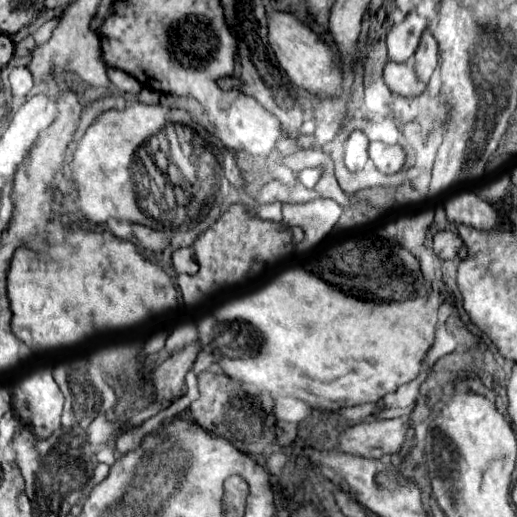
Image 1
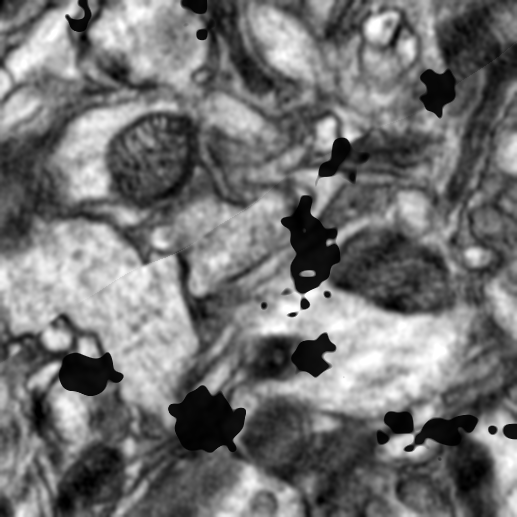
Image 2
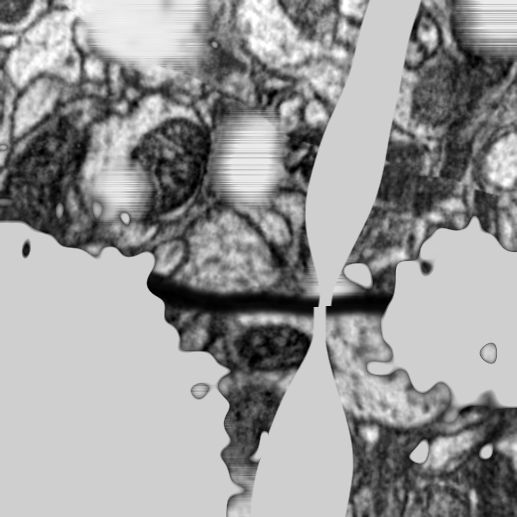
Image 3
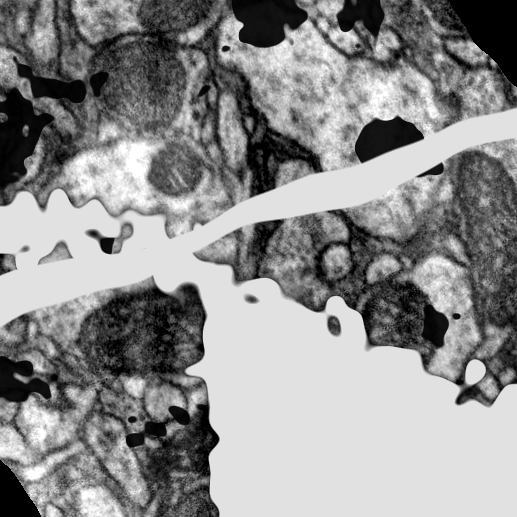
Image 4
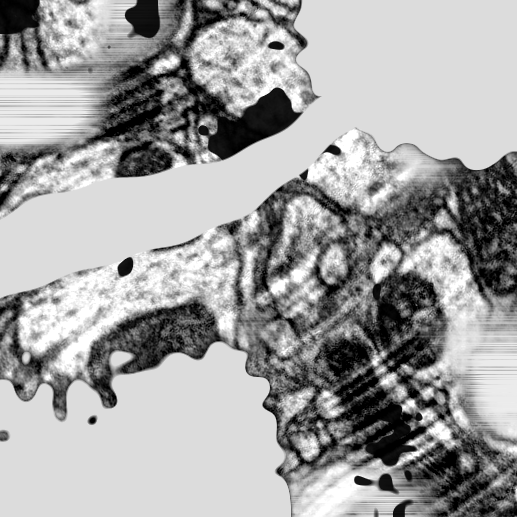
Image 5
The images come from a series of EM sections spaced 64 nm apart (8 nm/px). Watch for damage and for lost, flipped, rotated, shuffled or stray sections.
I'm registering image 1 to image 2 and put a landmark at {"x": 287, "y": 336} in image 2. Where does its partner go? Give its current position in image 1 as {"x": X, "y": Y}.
{"x": 260, "y": 320}

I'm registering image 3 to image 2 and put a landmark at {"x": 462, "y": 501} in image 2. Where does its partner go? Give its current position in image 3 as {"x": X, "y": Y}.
{"x": 482, "y": 514}

